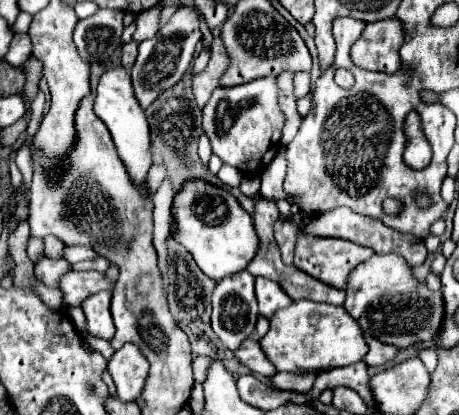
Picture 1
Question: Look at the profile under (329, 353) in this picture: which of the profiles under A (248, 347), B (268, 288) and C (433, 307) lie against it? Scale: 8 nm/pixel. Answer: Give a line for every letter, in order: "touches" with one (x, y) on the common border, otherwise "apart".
A: touches (265, 356)
B: touches (280, 309)
C: touches (353, 318)

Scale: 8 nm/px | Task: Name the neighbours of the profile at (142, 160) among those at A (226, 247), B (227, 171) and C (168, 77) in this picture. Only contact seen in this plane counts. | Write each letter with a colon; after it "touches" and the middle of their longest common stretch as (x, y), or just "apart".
A: apart
B: apart
C: touches (134, 93)

